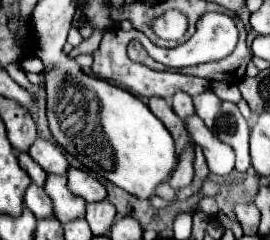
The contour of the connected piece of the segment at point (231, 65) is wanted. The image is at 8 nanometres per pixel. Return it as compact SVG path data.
M238 18L238 30L240 30L240 40L232 56L228 56L222 62L210 62L210 64L200 64L200 76L210 78L210 80L226 80L232 84L238 84L244 78L246 66L252 60L252 52L246 44L246 28L244 22Z

